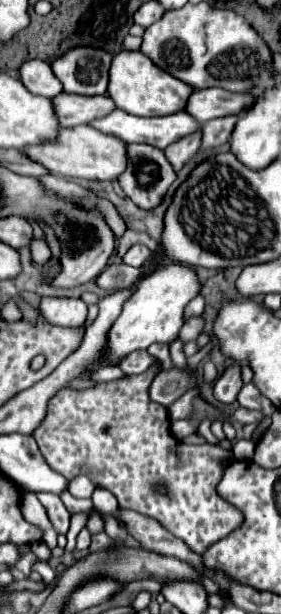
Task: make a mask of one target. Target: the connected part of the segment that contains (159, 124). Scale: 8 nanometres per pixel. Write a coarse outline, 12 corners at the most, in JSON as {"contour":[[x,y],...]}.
{"contour":[[123,110],[91,122],[103,134],[165,150],[201,124],[185,112],[139,118]]}

